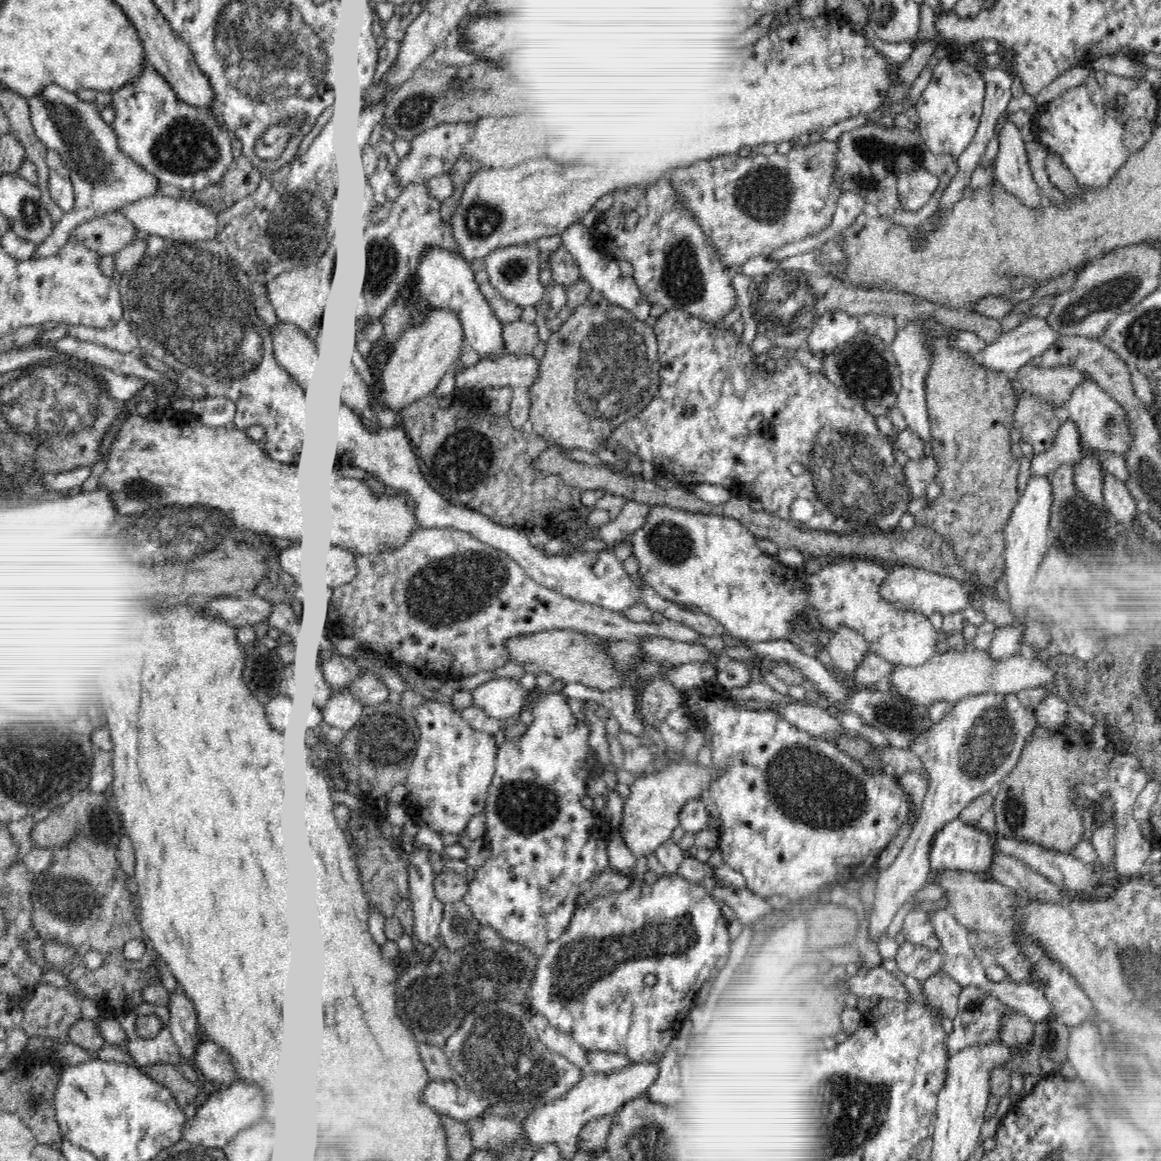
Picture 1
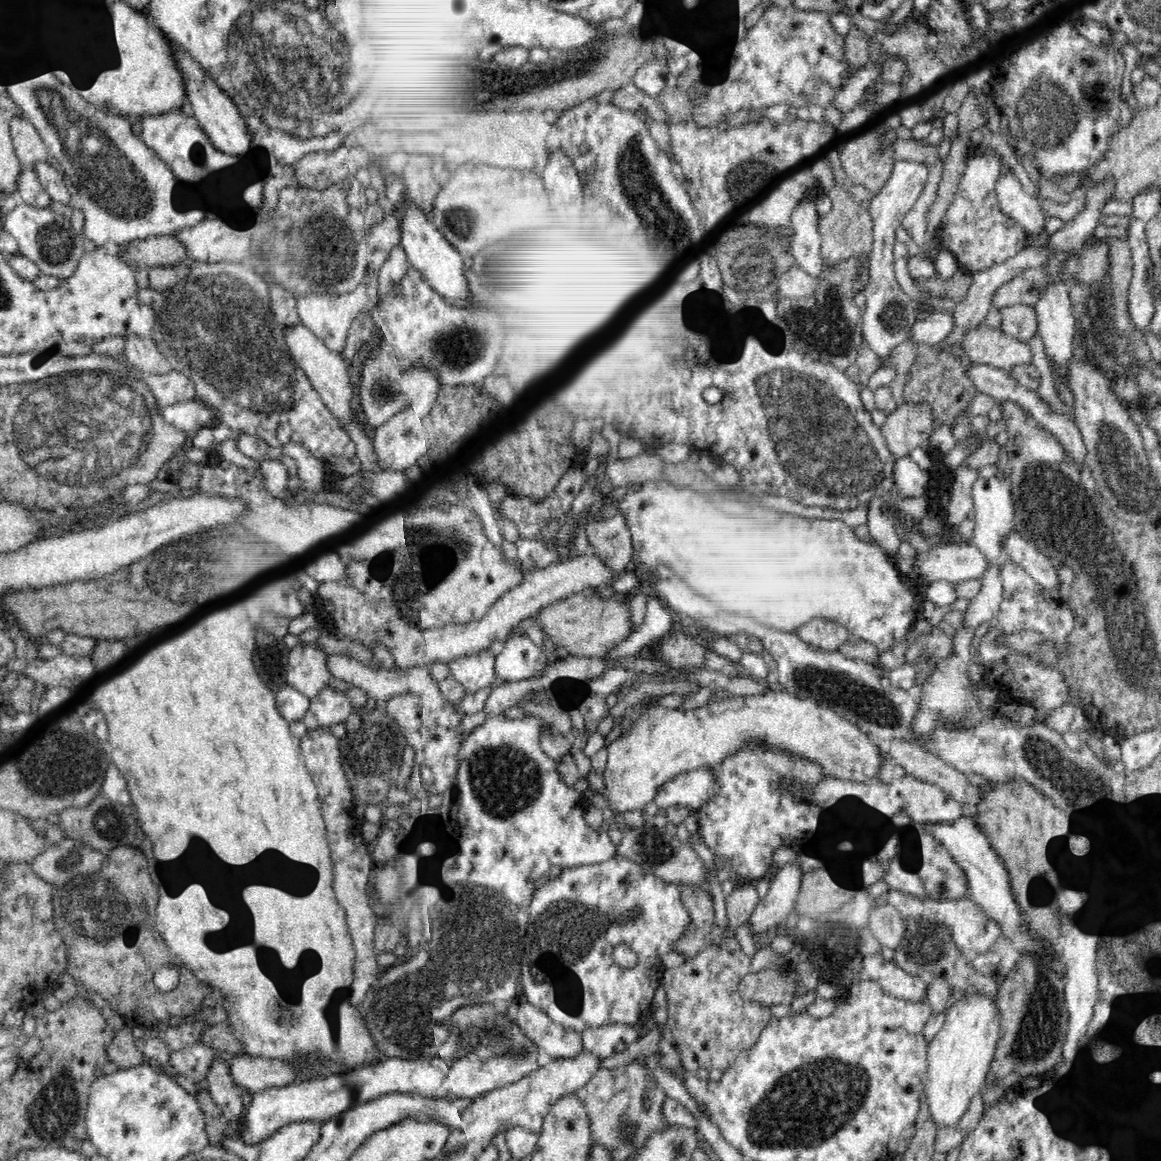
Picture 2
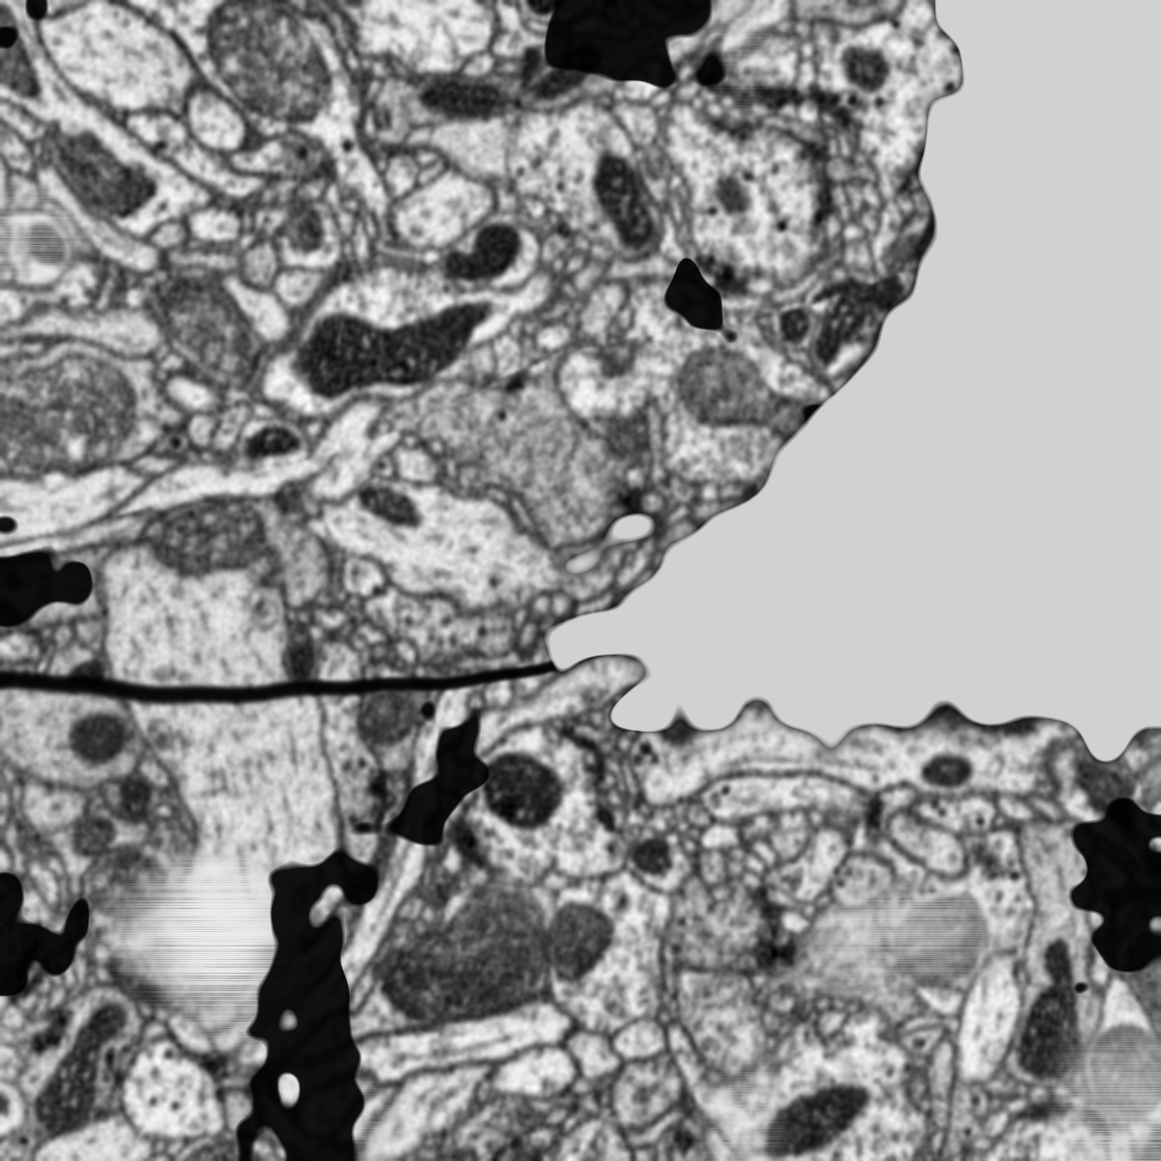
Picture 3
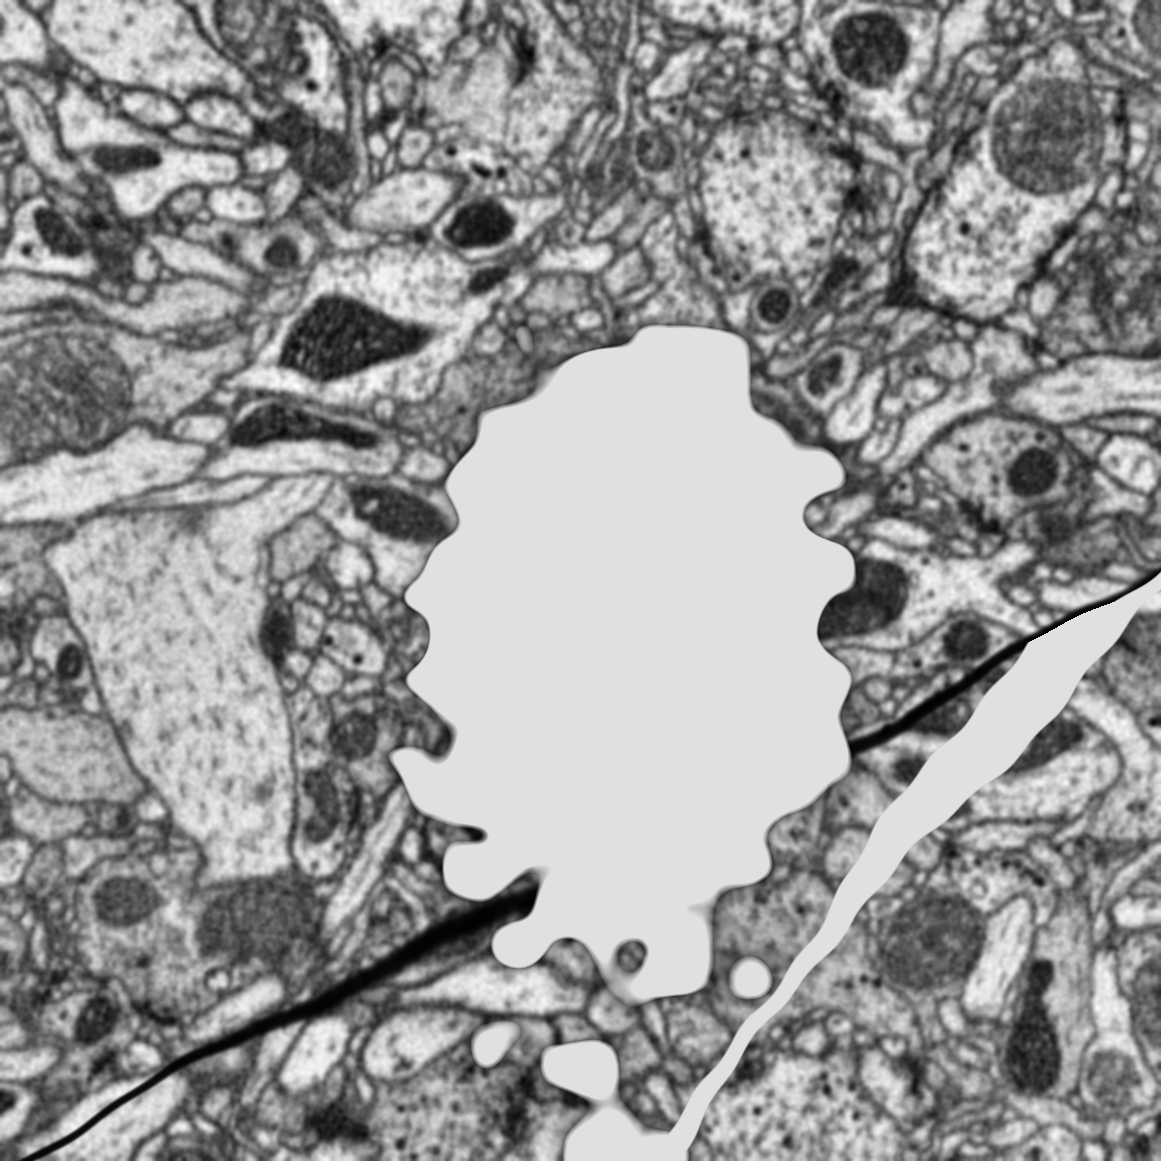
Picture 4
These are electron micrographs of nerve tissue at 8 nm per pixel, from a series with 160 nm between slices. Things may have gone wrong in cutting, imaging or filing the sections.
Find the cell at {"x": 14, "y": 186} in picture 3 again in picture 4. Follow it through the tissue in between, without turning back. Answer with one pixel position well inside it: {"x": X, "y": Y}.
{"x": 24, "y": 180}

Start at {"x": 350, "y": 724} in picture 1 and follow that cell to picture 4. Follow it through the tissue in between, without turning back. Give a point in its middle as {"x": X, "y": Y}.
{"x": 327, "y": 679}

